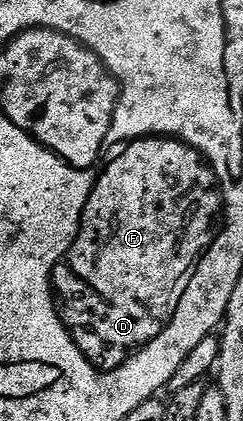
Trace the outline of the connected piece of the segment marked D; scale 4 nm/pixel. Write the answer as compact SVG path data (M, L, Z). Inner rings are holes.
M62 261L62 269L54 273L54 279L50 281L52 285L76 285L78 283L78 293L66 295L58 305L52 309L52 316L56 321L66 321L68 319L68 329L66 335L68 341L76 347L78 355L84 355L84 363L94 365L98 377L118 376L120 371L130 369L134 361L140 360L143 348L150 345L162 333L162 329L168 327L171 318L164 314L157 314L145 304L139 304L137 299L131 295L111 295L111 297L100 295L98 291L88 289L90 283L82 279L74 265L70 261Z

